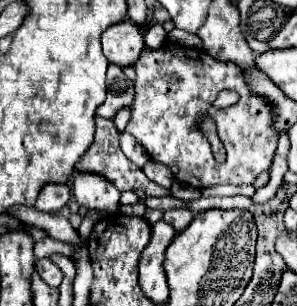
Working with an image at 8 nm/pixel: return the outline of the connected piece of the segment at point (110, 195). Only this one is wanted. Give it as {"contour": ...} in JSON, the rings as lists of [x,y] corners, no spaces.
{"contour":[[[76,172],[72,194],[80,204],[102,212],[102,216],[120,210],[120,190],[110,180],[104,180],[104,176],[96,176],[94,172]]]}

